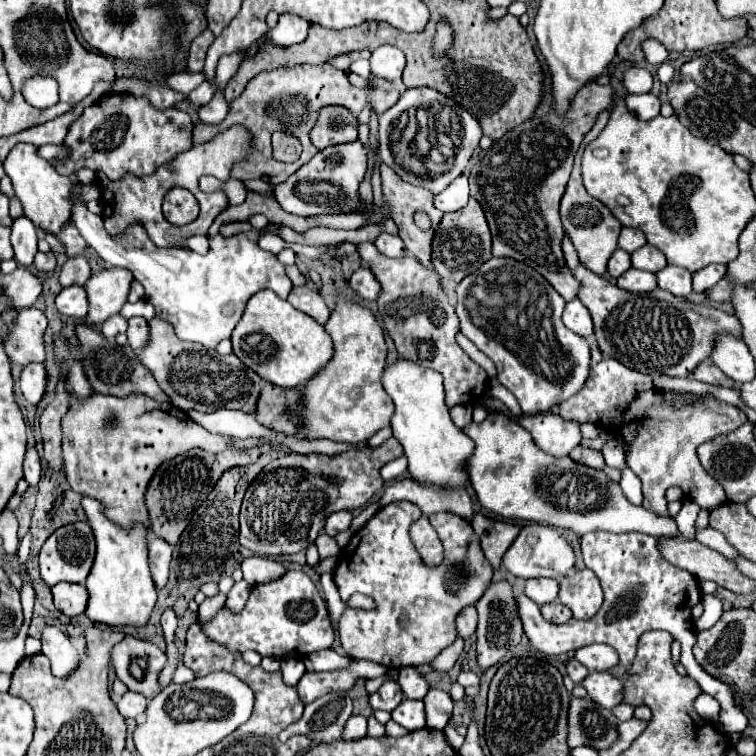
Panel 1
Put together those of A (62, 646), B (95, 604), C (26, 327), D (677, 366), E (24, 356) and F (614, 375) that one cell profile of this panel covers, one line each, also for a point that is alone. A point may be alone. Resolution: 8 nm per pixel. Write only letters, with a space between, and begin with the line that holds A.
A
B
C E
D
F

